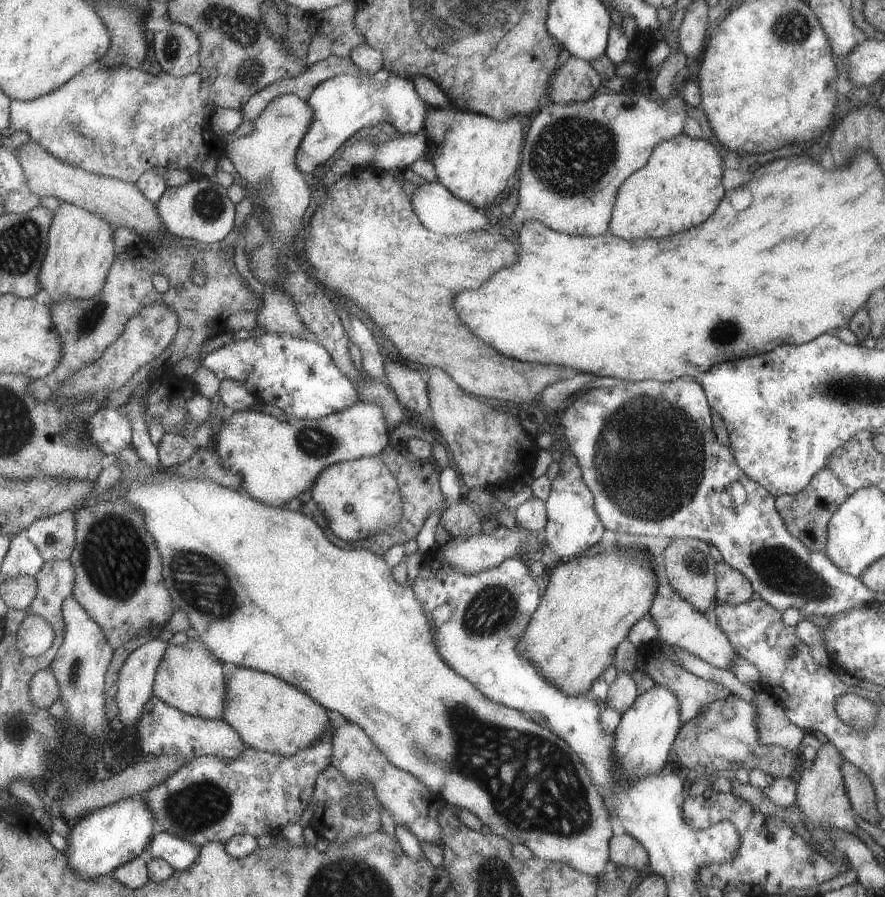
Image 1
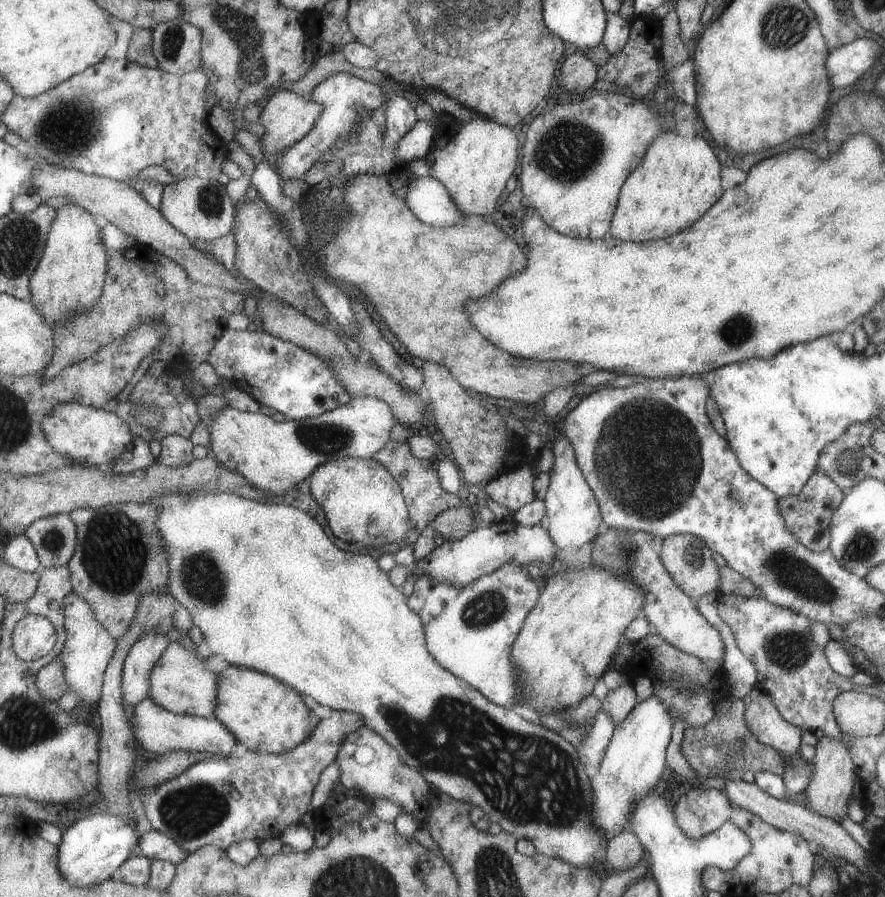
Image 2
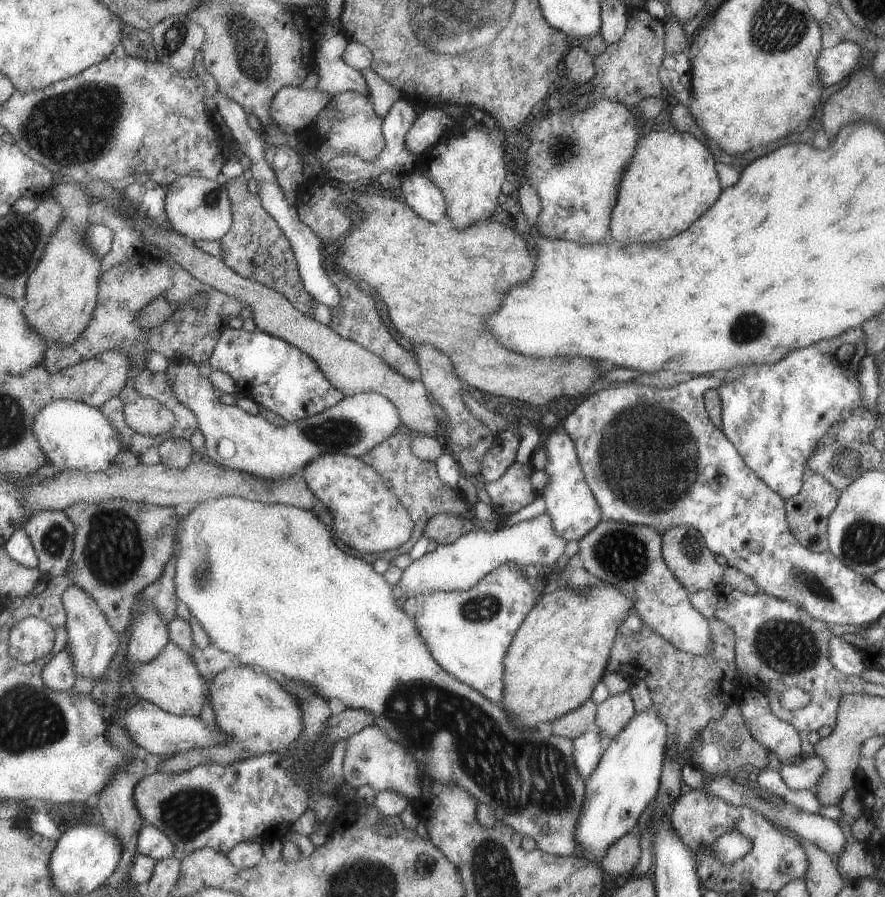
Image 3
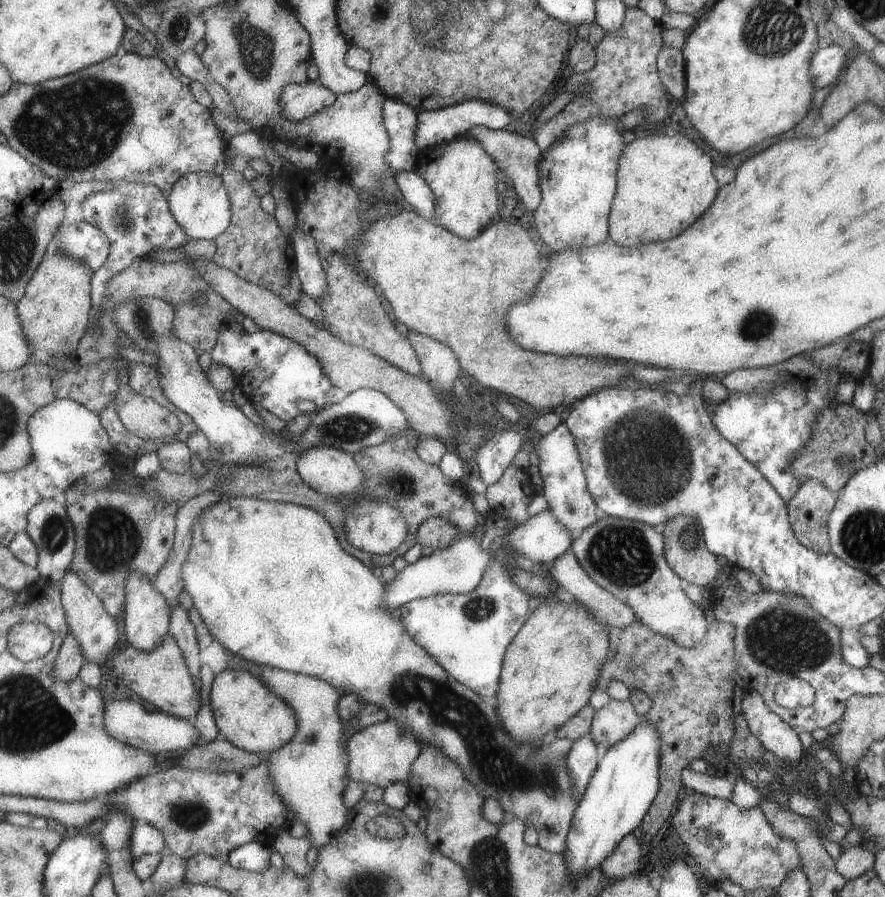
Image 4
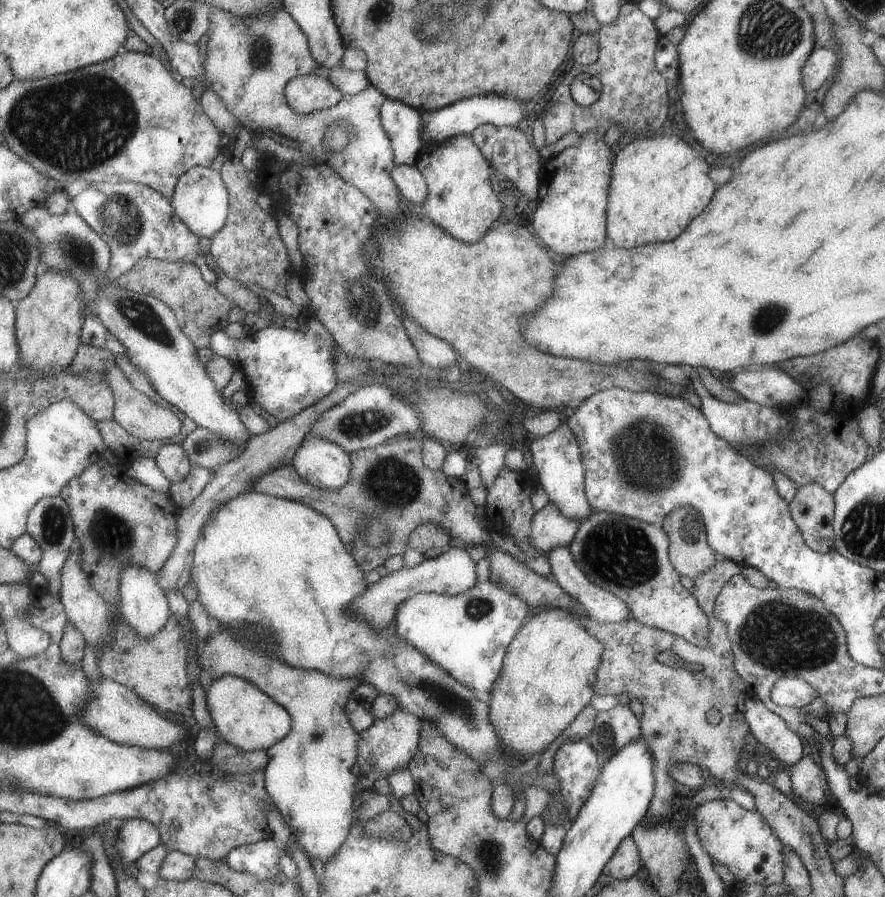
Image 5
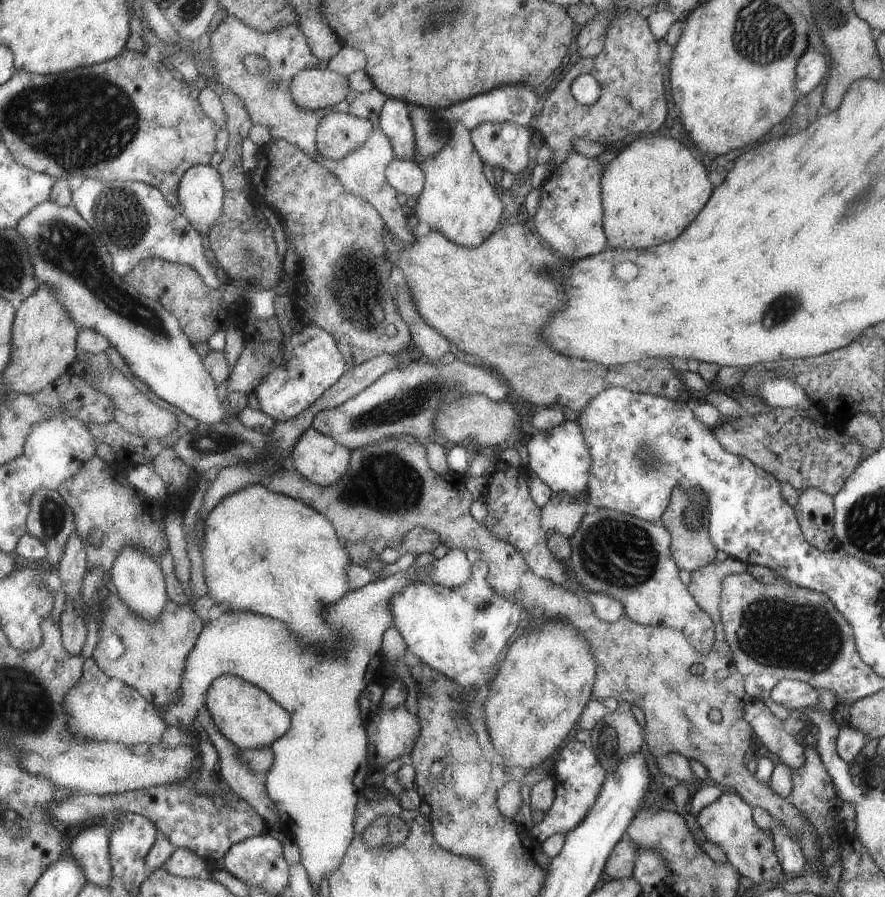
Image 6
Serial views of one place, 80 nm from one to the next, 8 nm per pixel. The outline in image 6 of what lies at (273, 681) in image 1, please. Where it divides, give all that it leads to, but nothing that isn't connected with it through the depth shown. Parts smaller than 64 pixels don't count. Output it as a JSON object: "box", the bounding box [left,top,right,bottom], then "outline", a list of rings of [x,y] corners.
{"box":[205,675,292,752],"outline":[[[235,675],[217,678],[205,702],[219,730],[243,752],[272,746],[292,727],[292,716],[266,690]]]}

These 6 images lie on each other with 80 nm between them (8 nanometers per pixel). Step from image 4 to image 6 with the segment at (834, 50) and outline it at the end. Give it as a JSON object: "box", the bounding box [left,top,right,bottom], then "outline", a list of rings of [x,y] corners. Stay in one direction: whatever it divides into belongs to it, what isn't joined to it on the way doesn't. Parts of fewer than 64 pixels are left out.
{"box":[795,49,828,98],"outline":[[[813,49],[803,52],[803,58],[799,58],[799,66],[795,66],[795,90],[798,98],[811,92],[818,82],[828,73],[828,61],[825,54]]]}

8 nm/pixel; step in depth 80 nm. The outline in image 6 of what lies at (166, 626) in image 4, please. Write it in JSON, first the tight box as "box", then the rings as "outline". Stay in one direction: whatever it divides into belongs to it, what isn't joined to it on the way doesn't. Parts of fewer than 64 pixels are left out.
{"box":[111,545,170,622],"outline":[[[135,545],[123,547],[118,558],[115,559],[111,576],[119,596],[140,617],[147,619],[148,622],[154,621],[165,610],[167,601],[170,600],[167,577],[163,574],[161,562],[144,550]]]}

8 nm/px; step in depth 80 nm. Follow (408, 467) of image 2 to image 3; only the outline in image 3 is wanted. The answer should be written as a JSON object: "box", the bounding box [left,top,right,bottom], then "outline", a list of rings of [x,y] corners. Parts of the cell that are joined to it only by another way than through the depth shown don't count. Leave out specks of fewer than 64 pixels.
{"box":[347,429,476,564],"outline":[[[398,429],[390,437],[387,437],[373,449],[359,455],[365,464],[372,466],[381,476],[388,487],[395,493],[400,503],[406,508],[407,514],[412,522],[409,538],[396,549],[380,552],[379,554],[357,554],[357,550],[347,550],[347,554],[355,554],[359,558],[367,558],[369,564],[376,560],[383,559],[391,564],[392,560],[399,555],[407,553],[415,541],[420,537],[422,526],[430,520],[435,513],[445,513],[455,515],[458,519],[476,520],[474,515],[473,503],[467,501],[463,496],[463,490],[456,486],[450,487],[436,475],[434,461],[423,461],[418,459],[410,449],[410,442],[413,440],[413,433]]]}

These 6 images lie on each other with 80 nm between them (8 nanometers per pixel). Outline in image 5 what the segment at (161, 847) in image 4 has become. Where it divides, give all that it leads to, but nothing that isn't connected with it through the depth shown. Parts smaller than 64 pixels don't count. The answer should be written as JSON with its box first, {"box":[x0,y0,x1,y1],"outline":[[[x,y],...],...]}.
{"box":[116,817,162,867],"outline":[[[139,817],[125,819],[116,840],[118,858],[123,866],[134,867],[140,858],[161,844],[162,834],[151,821]]]}

